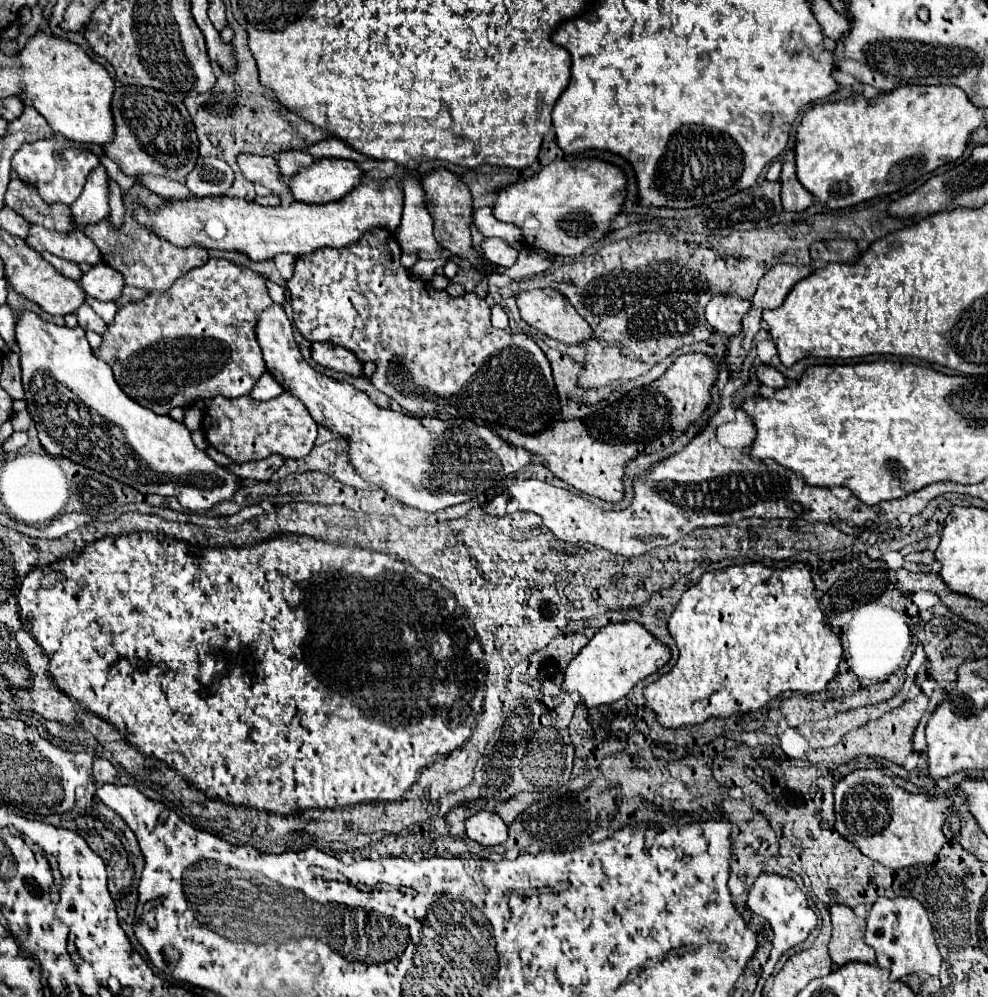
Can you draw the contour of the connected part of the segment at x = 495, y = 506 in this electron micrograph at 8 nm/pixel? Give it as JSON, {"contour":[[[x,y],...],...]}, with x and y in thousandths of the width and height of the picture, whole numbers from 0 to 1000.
{"contour":[[[503,496],[503,498],[499,498],[499,501],[489,509],[489,513],[495,515],[495,517],[511,517],[513,503],[515,503],[513,496]]]}

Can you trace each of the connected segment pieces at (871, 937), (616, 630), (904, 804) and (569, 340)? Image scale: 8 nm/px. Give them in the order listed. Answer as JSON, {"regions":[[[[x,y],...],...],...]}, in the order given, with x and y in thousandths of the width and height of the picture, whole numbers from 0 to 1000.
{"regions":[[[[890,900],[878,918],[876,946],[886,952],[888,968],[900,972],[904,984],[924,976],[950,978],[952,956],[946,948],[940,918],[936,910],[924,900],[908,900],[908,902]]],[[[643,623],[618,625],[606,631],[602,639],[586,653],[586,657],[578,661],[568,683],[568,691],[574,695],[586,695],[588,705],[594,711],[614,707],[631,701],[647,683],[669,671],[677,661],[677,651],[653,633],[651,627]]],[[[869,771],[857,775],[843,791],[845,799],[845,834],[865,846],[880,862],[914,872],[940,866],[952,854],[955,812],[964,804],[954,798],[924,797],[904,785],[892,771]]],[[[541,290],[541,292],[531,292],[523,296],[523,306],[527,312],[527,318],[541,330],[550,332],[552,336],[556,336],[562,342],[568,342],[572,346],[586,346],[594,340],[600,338],[600,330],[596,328],[596,324],[582,312],[582,308],[570,298],[566,296],[566,292],[562,290]]]]}

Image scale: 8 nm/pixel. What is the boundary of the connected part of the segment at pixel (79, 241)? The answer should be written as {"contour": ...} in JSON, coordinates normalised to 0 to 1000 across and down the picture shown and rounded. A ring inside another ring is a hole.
{"contour":[[[31,226],[25,244],[37,254],[50,252],[74,264],[98,265],[104,262],[102,254],[98,252],[98,246],[86,236],[64,236],[60,232],[50,232],[46,228]]]}

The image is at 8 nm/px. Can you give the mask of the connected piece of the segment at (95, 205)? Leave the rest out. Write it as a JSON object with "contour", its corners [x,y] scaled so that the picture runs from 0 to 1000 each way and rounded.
{"contour":[[[104,165],[90,174],[88,184],[72,206],[74,224],[78,228],[86,228],[90,224],[100,224],[110,216],[110,176]]]}

